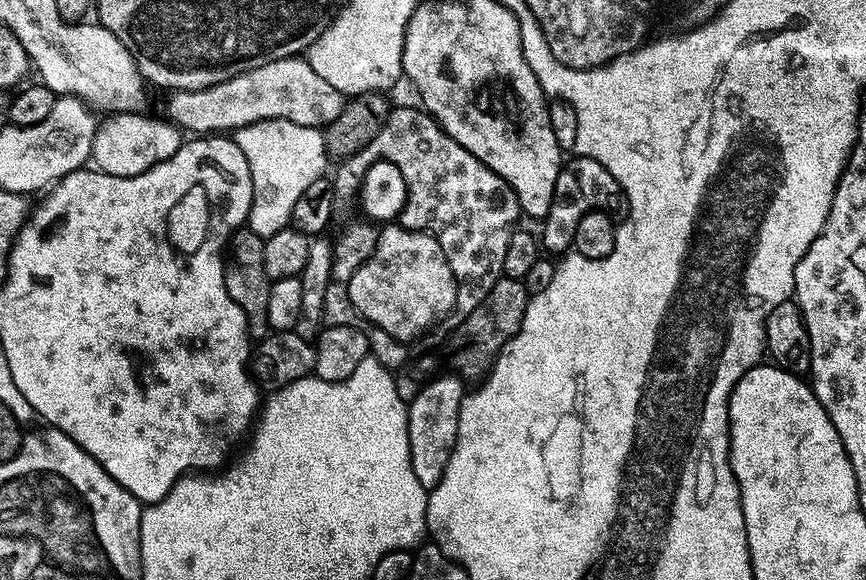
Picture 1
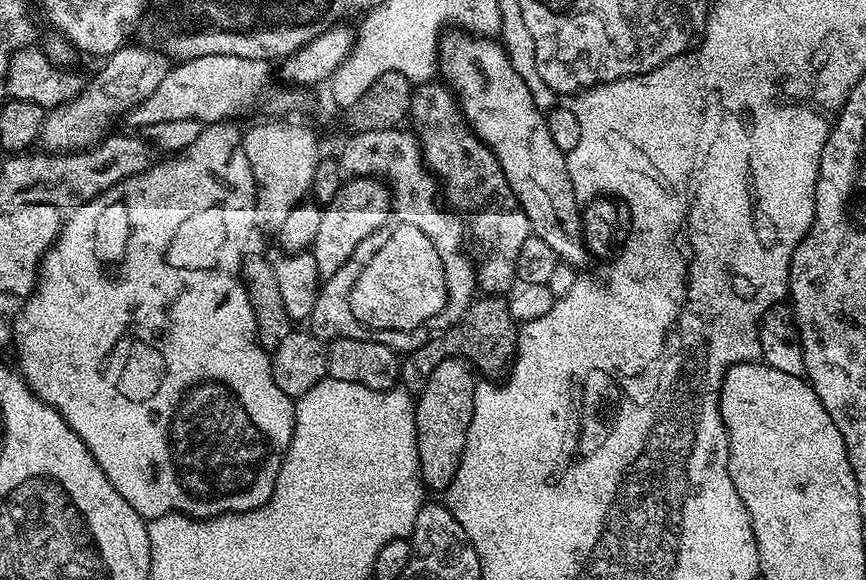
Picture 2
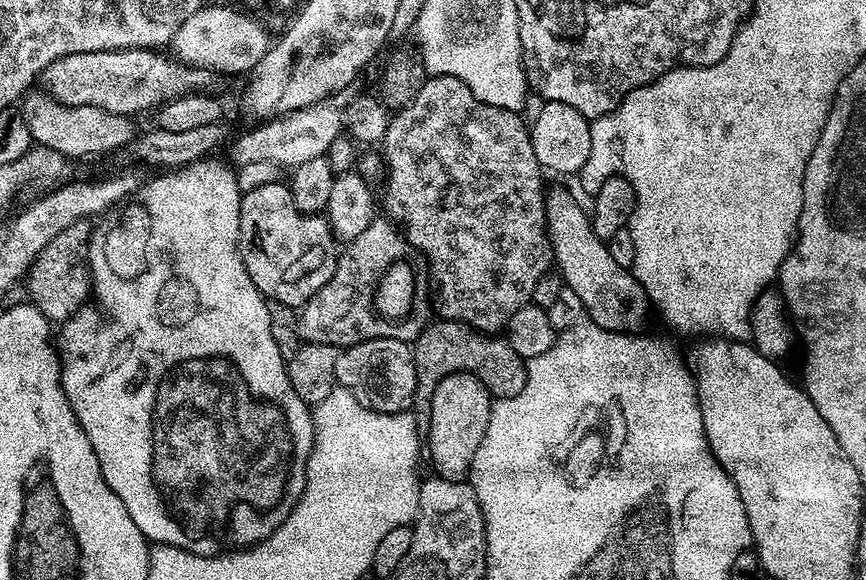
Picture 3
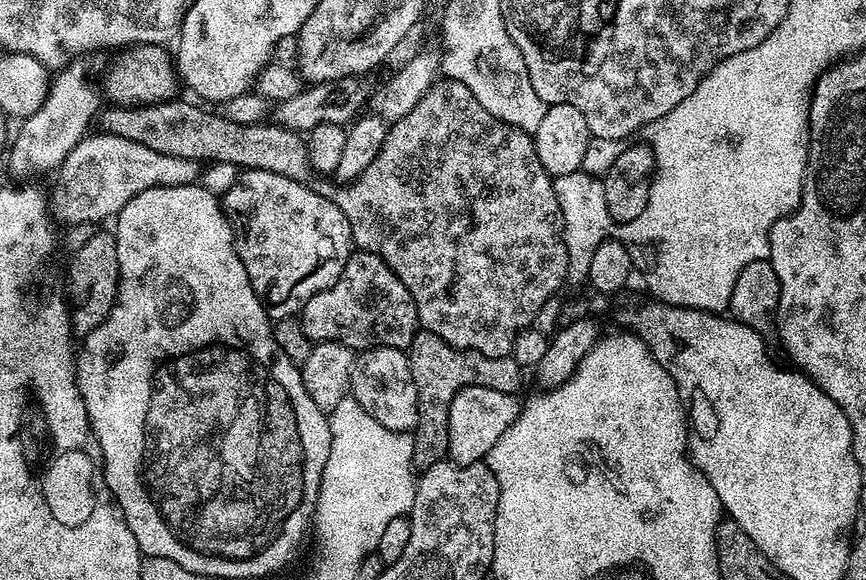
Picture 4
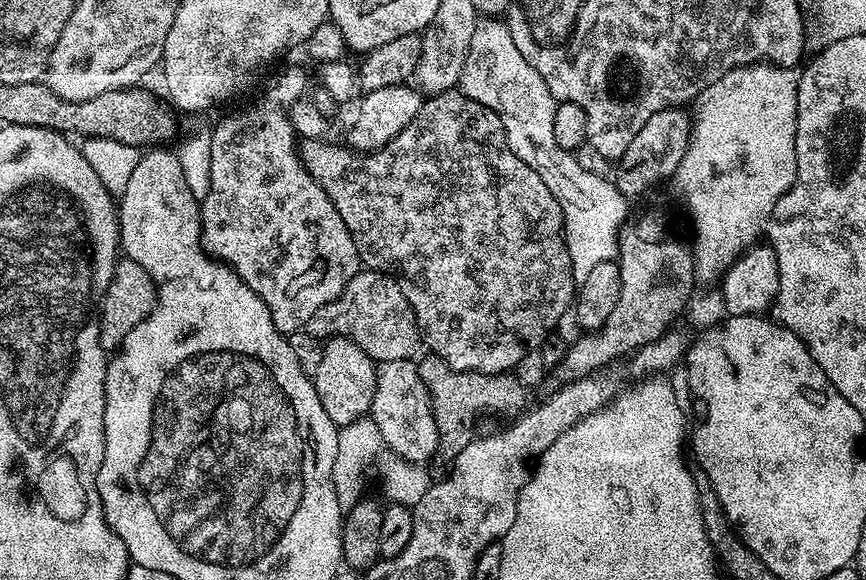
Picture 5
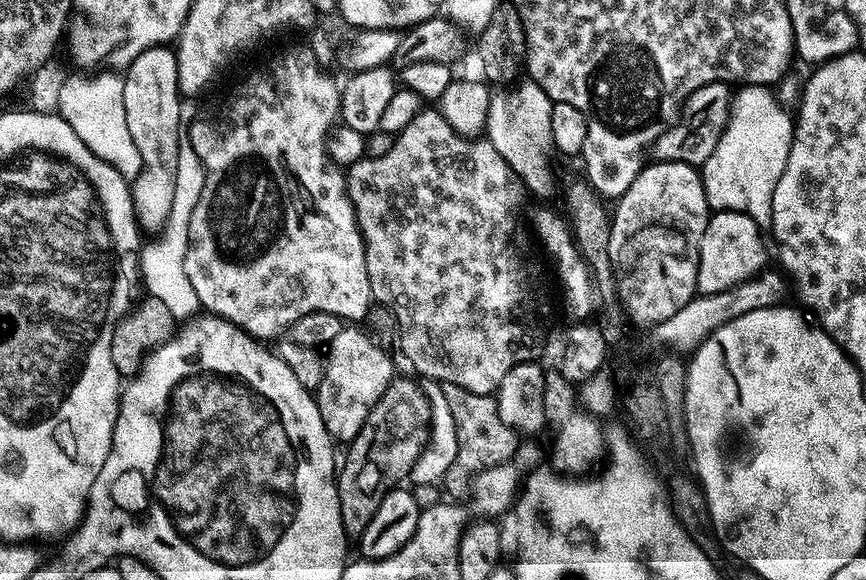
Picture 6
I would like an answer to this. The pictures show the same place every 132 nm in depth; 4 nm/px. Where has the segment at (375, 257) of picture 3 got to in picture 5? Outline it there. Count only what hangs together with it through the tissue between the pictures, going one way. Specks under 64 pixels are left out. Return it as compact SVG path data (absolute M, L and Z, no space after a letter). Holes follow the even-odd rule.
M357 270L348 277L342 294L338 294L334 302L322 306L322 310L318 310L314 318L310 318L307 331L321 338L344 336L347 340L359 344L362 350L366 350L370 359L377 362L413 359L417 355L415 352L420 352L422 348L419 335L412 334L408 341L404 341L399 322L392 320L396 300L398 304L399 290L396 279L386 272Z

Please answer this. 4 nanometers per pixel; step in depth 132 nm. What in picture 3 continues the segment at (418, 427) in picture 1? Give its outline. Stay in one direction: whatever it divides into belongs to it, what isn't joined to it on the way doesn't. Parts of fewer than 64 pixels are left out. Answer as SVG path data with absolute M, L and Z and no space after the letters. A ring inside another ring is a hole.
M452 372L434 386L428 411L426 429L426 456L432 459L432 472L444 480L463 481L472 465L474 450L486 434L486 426L492 413L493 395L469 372Z

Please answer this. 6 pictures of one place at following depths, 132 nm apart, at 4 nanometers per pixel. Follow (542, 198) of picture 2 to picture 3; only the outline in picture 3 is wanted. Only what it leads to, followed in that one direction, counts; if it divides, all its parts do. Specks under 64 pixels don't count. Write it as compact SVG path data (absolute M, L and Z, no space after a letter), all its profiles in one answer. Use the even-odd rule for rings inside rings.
M556 188L544 197L544 209L546 210L546 228L548 240L552 243L552 258L555 271L558 273L564 286L574 290L578 294L583 306L583 315L592 323L602 326L611 332L626 332L636 334L641 331L644 319L650 313L650 301L646 290L637 282L635 275L629 269L623 268L614 262L607 243L592 229L591 215L567 192L564 188Z

